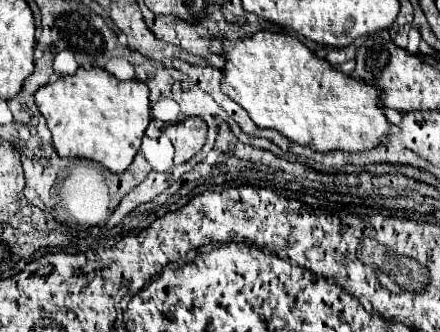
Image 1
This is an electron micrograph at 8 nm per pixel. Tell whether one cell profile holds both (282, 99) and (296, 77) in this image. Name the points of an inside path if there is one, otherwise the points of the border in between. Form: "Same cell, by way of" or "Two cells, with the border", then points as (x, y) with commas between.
Same cell, by way of (282, 97)

